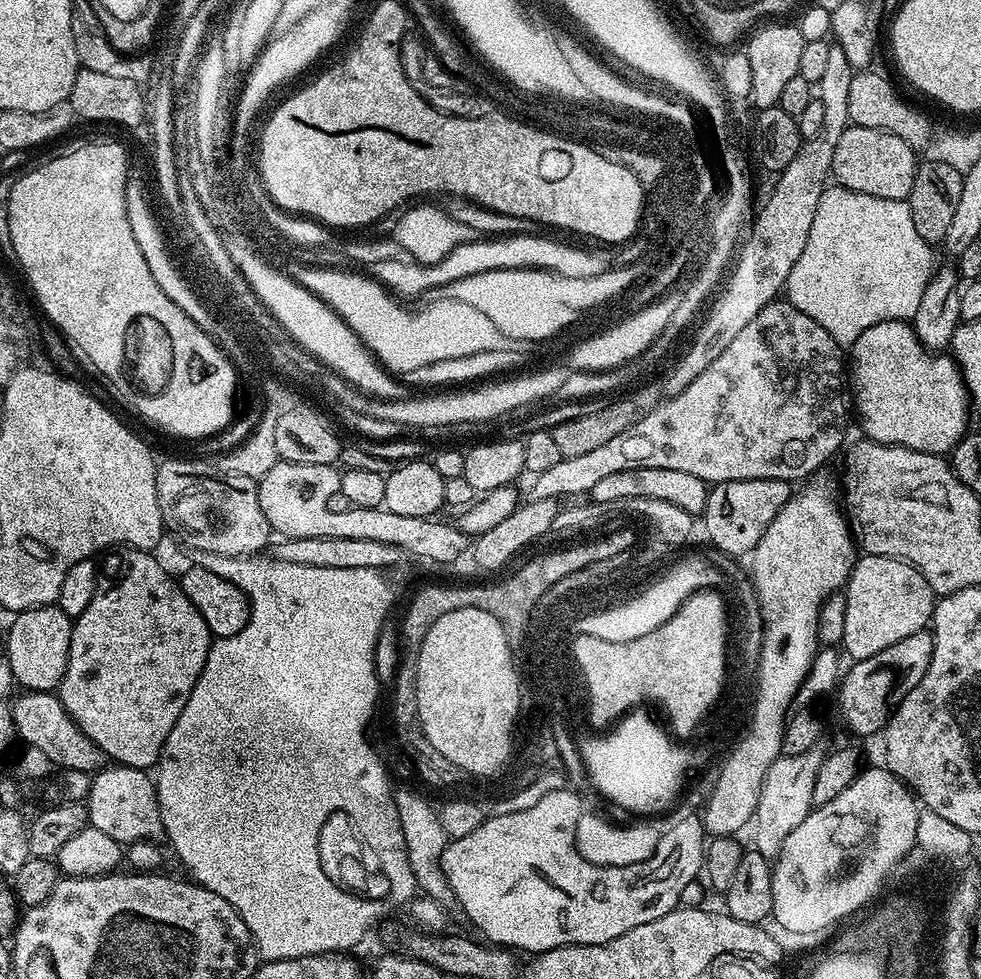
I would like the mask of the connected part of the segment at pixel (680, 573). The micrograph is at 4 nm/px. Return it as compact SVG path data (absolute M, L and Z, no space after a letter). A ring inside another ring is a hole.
M688 556L681 564L674 565L665 576L658 577L649 588L642 589L633 600L628 600L625 604L616 604L613 608L604 606L600 614L592 612L592 620L584 620L580 628L584 628L585 636L589 636L592 632L596 632L596 636L604 636L604 642L630 642L634 638L642 638L642 634L650 634L650 630L658 630L658 626L662 626L662 622L669 620L689 598L699 592L715 589L717 587L715 584L719 580L720 572L710 561L703 560L700 556Z

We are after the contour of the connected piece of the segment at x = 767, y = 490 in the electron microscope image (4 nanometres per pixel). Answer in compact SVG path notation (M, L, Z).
M746 478L711 485L702 513L704 532L718 551L739 558L751 548L755 548L756 537L766 532L766 526L774 522L778 510L786 506L792 495L793 485L778 478Z

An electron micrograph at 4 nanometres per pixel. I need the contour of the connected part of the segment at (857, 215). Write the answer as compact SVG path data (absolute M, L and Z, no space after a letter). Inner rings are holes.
M829 186L824 189L822 198L818 202L818 210L814 210L814 222L810 225L810 236L806 238L806 246L802 254L798 254L798 262L794 262L794 270L790 270L788 283L786 285L786 299L793 304L806 318L814 318L830 338L841 346L850 346L862 334L862 330L870 330L870 326L878 326L883 320L911 321L912 315L918 310L918 302L922 302L922 290L926 290L928 279L933 274L934 263L932 264L933 245L924 241L917 230L914 230L913 219L911 218L910 206L907 199L891 200L890 198L872 197L870 194L856 193L854 190L841 186Z

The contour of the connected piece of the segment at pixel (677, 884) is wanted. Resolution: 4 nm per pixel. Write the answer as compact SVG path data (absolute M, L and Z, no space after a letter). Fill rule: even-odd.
M565 786L554 790L538 798L534 806L526 806L522 810L513 812L500 812L495 814L496 816L489 815L482 822L482 826L474 830L474 834L466 834L466 838L449 840L447 846L444 847L440 865L446 874L446 882L450 886L455 903L457 905L460 903L461 910L472 919L473 926L485 936L481 936L485 941L509 950L528 952L527 954L549 952L555 948L564 948L568 944L605 944L618 938L618 934L626 934L626 930L634 930L634 926L654 922L654 918L662 918L662 914L677 908L682 898L683 888L690 886L690 882L701 875L704 866L706 833L699 819L688 820L688 824L680 824L680 828L672 828L672 832L664 836L664 844L660 844L660 852L656 852L656 856L648 860L648 864L640 864L640 868L592 868L592 864L584 864L584 855L580 853L580 848L572 848L572 828L576 828L576 812L582 807L582 801L580 801L579 794L571 792L570 788Z

